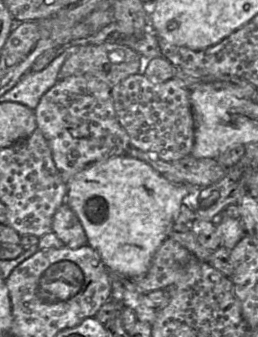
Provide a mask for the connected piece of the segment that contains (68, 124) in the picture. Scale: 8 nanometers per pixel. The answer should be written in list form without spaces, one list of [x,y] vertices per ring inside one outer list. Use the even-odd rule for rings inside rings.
[[[70,76],[58,80],[42,96],[34,111],[37,128],[46,138],[52,151],[54,163],[66,183],[94,162],[128,153],[130,147],[129,136],[120,124],[115,112],[111,88],[101,80],[85,76]]]

